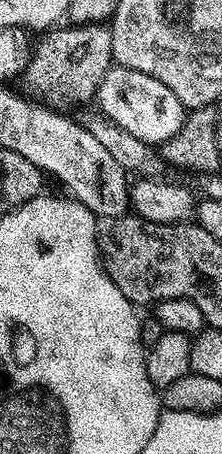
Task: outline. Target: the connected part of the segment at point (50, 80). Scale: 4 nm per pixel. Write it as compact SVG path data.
M67 24L64 30L51 28L38 39L27 68L21 74L39 94L56 94L59 98L72 98L75 102L94 99L95 89L105 72L111 69L111 27L107 24L76 26Z

